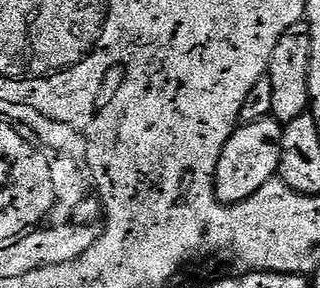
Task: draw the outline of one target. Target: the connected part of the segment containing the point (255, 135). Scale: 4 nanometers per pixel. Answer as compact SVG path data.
M265 116L261 120L245 124L231 133L218 160L215 196L221 203L237 204L253 197L257 190L261 190L264 184L273 180L278 173L284 129L282 123L274 117Z

